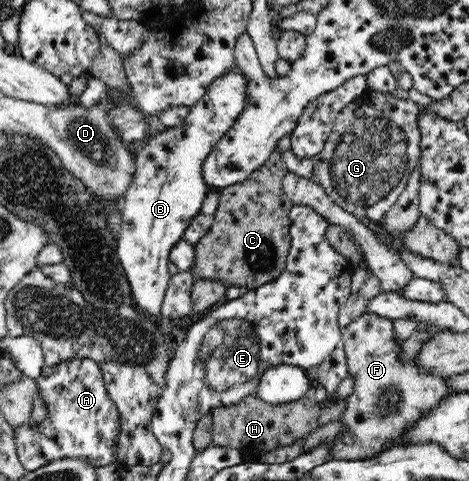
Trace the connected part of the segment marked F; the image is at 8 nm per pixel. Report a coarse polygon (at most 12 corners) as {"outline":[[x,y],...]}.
{"outline":[[392,320],[343,327],[353,395],[334,460],[383,451],[448,393],[398,359]]}

